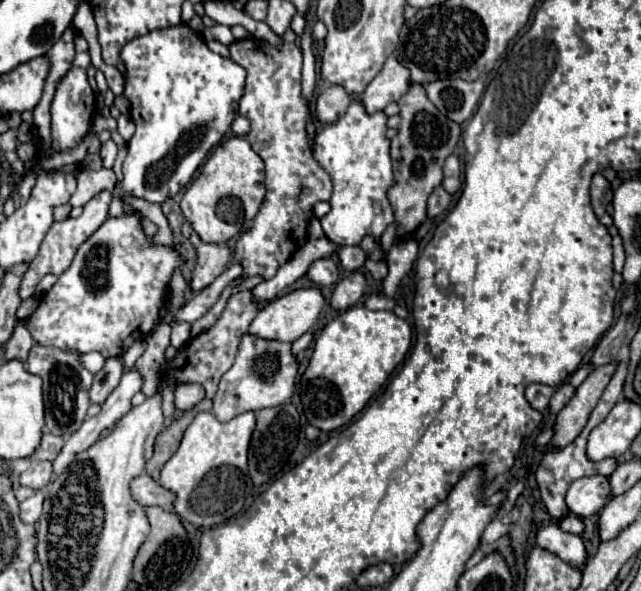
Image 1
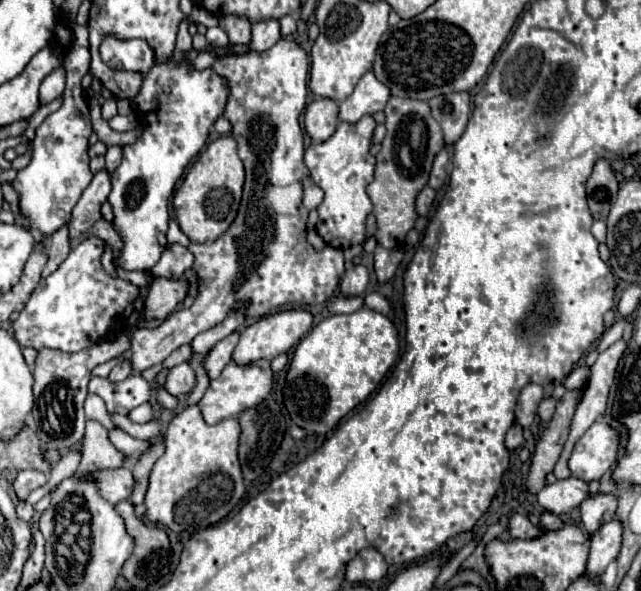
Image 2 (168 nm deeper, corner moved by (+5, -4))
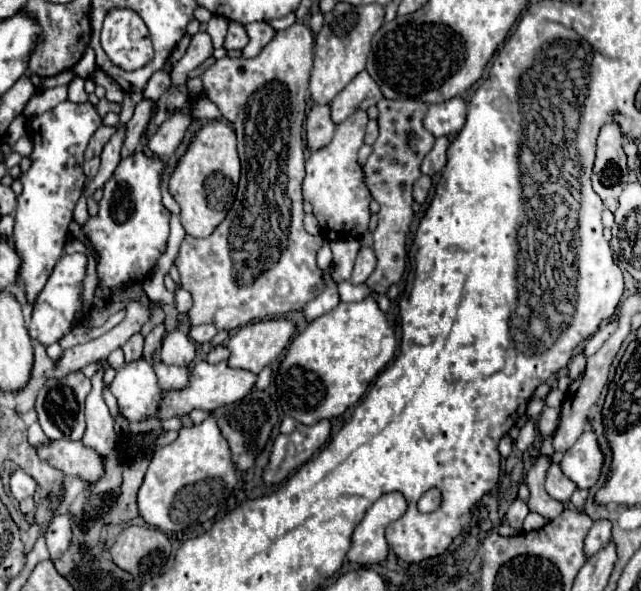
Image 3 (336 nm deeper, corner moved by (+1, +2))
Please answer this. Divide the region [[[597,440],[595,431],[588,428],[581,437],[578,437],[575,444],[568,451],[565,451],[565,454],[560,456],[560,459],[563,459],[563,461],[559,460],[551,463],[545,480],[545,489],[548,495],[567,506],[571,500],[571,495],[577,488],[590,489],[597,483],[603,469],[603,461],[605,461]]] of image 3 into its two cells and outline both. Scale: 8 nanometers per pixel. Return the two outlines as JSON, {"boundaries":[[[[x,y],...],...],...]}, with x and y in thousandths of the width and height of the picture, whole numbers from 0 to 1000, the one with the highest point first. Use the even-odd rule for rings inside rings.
{"boundaries":[[[[917,724],[897,751],[874,772],[878,780],[871,780],[880,804],[895,814],[902,827],[920,827],[938,804],[944,773],[931,745],[928,729]]],[[[864,780],[852,800],[850,827],[863,844],[885,856],[891,846],[891,838],[900,827],[900,819],[889,814],[888,807],[883,807],[877,799],[874,785]]]]}

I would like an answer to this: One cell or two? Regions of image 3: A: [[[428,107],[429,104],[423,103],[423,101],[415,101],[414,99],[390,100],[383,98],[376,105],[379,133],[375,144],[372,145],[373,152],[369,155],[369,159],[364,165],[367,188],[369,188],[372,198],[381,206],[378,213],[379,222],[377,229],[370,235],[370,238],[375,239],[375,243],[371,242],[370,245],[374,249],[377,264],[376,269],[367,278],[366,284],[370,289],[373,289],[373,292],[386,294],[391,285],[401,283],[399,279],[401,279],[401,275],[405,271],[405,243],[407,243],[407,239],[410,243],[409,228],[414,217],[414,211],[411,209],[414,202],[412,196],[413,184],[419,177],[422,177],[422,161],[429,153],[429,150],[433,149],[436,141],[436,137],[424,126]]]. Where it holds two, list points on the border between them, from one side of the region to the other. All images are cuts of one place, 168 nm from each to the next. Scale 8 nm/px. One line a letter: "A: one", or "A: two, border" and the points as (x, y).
A: one

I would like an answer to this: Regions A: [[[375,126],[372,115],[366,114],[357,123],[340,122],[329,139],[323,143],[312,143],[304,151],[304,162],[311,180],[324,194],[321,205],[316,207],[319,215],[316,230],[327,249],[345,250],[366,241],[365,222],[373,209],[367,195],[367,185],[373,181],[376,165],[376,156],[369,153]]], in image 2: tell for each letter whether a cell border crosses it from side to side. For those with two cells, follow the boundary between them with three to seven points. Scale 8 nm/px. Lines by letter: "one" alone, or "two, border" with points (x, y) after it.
A: one

